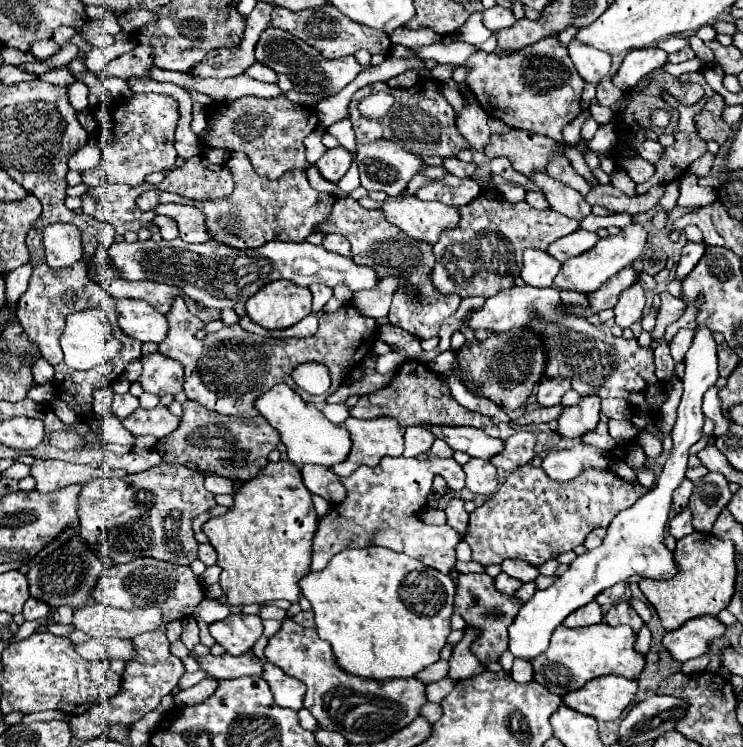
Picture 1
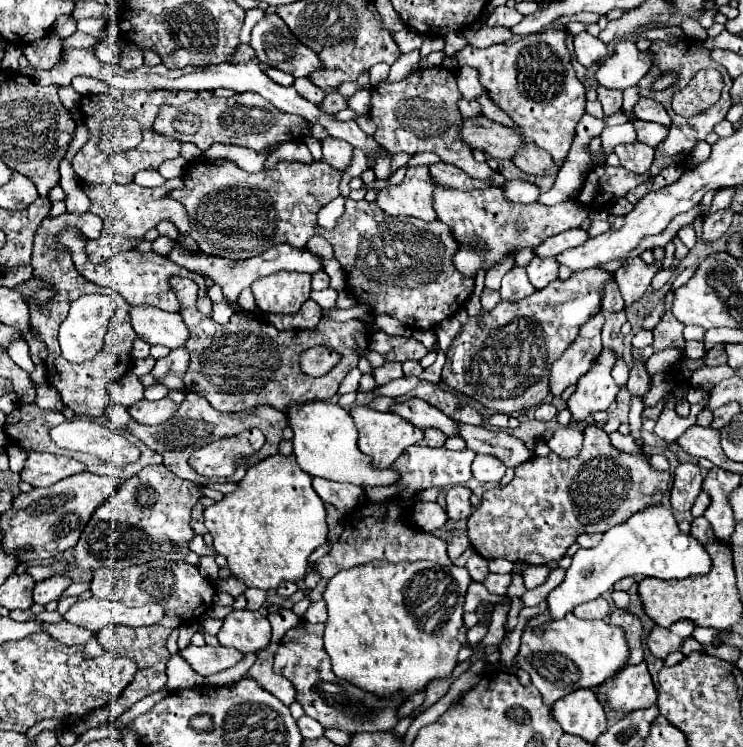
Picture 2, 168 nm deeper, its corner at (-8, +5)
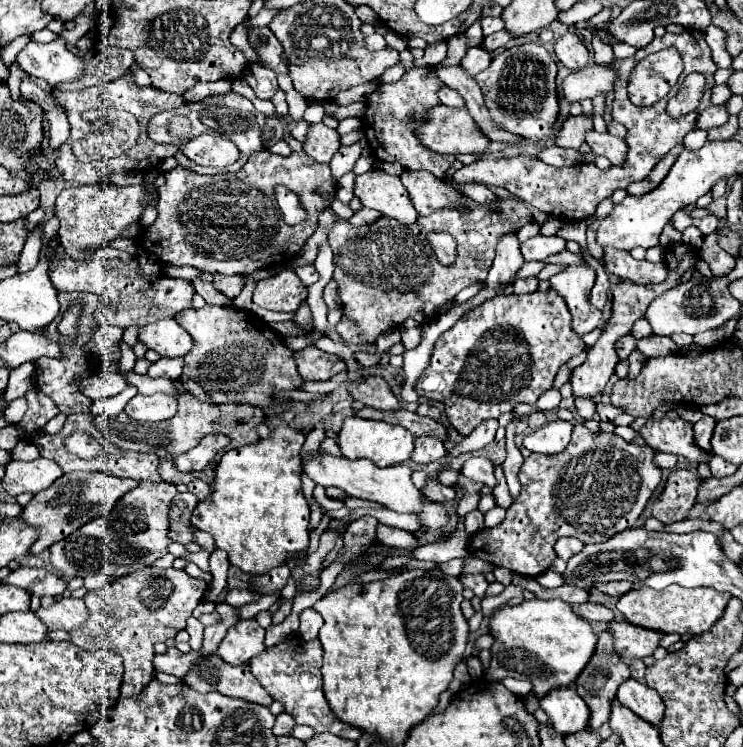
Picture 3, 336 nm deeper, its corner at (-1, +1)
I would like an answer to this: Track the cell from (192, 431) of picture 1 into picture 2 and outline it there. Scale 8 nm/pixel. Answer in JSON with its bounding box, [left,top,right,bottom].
[130,393,288,485]

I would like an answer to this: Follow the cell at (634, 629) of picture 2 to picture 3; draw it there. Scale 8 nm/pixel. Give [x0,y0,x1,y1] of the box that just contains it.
[575,629,629,731]

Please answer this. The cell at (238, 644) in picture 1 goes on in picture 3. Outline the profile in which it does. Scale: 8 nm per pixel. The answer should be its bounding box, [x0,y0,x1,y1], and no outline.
[217,621,265,665]

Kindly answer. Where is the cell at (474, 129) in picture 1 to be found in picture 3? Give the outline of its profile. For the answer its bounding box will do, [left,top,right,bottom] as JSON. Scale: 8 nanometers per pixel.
[439,85,465,107]

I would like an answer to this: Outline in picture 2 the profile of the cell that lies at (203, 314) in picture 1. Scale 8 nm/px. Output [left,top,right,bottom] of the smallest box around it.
[56,227,182,312]

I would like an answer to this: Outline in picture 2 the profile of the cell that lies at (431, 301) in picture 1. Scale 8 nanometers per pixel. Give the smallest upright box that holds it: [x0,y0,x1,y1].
[316,197,474,329]

